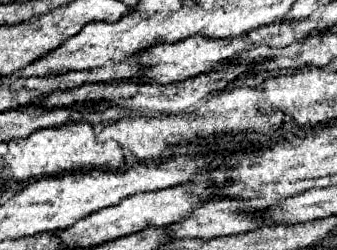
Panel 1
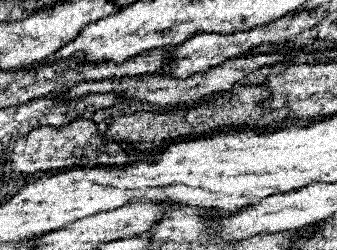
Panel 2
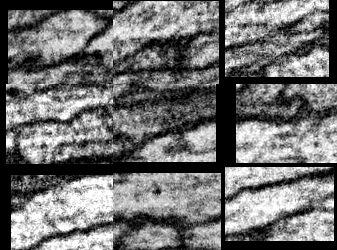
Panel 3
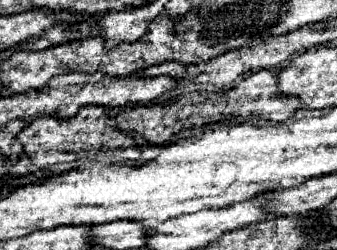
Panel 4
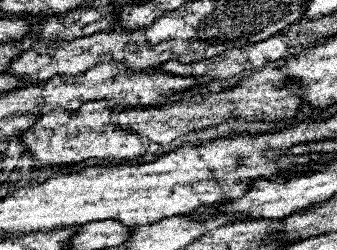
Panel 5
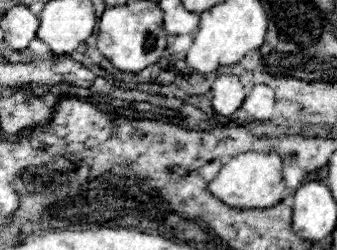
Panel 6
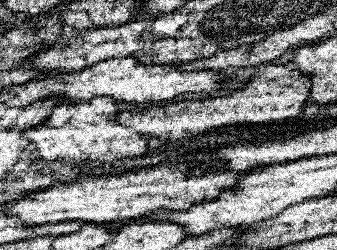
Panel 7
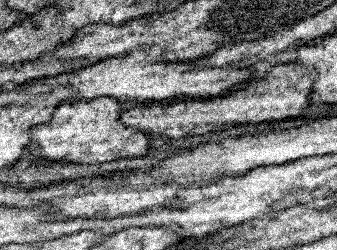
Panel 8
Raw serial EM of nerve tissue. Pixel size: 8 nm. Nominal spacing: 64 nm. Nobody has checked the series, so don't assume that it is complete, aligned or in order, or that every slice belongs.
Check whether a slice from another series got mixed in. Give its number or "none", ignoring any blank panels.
6

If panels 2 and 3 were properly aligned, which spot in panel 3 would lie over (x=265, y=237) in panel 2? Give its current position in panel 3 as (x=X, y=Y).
(x=261, y=228)

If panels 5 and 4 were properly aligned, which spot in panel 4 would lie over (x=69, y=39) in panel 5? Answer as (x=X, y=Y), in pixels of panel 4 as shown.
(x=69, y=39)

